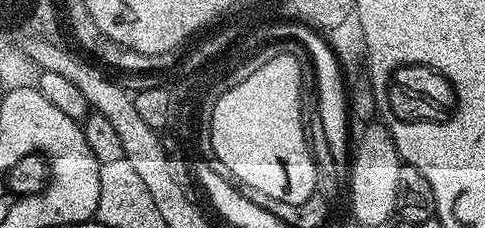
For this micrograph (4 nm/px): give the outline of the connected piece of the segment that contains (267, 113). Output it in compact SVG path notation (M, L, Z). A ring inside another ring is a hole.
M278 53L271 58L266 65L260 66L256 73L252 73L250 77L240 82L235 88L228 89L226 93L215 103L215 108L212 109L210 121L210 140L208 147L214 150L212 153L214 159L224 161L224 165L228 165L228 169L232 169L232 173L236 173L236 177L240 181L244 181L244 185L252 185L256 189L261 189L263 193L270 194L271 197L276 197L280 201L288 201L288 205L300 205L304 201L308 201L308 197L316 194L314 187L318 183L318 171L314 168L314 159L310 156L310 147L306 144L306 131L302 128L302 63L294 55L284 55Z

